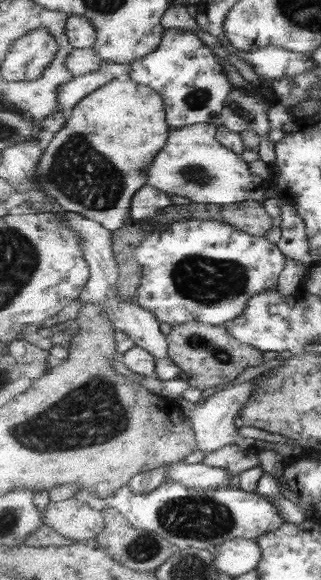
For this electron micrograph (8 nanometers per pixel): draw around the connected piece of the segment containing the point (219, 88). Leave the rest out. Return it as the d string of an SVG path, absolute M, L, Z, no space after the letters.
M165 30L163 41L157 46L157 50L131 63L130 66L131 79L155 89L162 95L171 129L211 123L220 129L217 133L219 142L226 144L239 155L248 149L240 133L222 127L221 113L226 108L227 99L235 87L220 58L213 54L195 30Z

